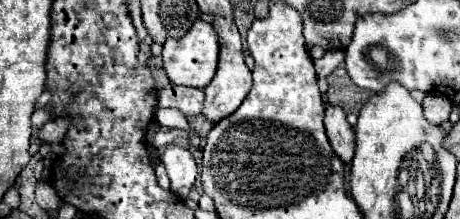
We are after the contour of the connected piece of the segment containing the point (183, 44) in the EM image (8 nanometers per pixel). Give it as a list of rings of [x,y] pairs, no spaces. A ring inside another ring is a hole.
[[[196,20],[194,26],[182,36],[182,38],[168,38],[164,42],[162,58],[164,58],[164,70],[166,76],[170,78],[172,84],[178,86],[196,86],[196,88],[206,88],[212,76],[216,74],[218,66],[218,36],[212,28],[212,24],[204,20]]]

